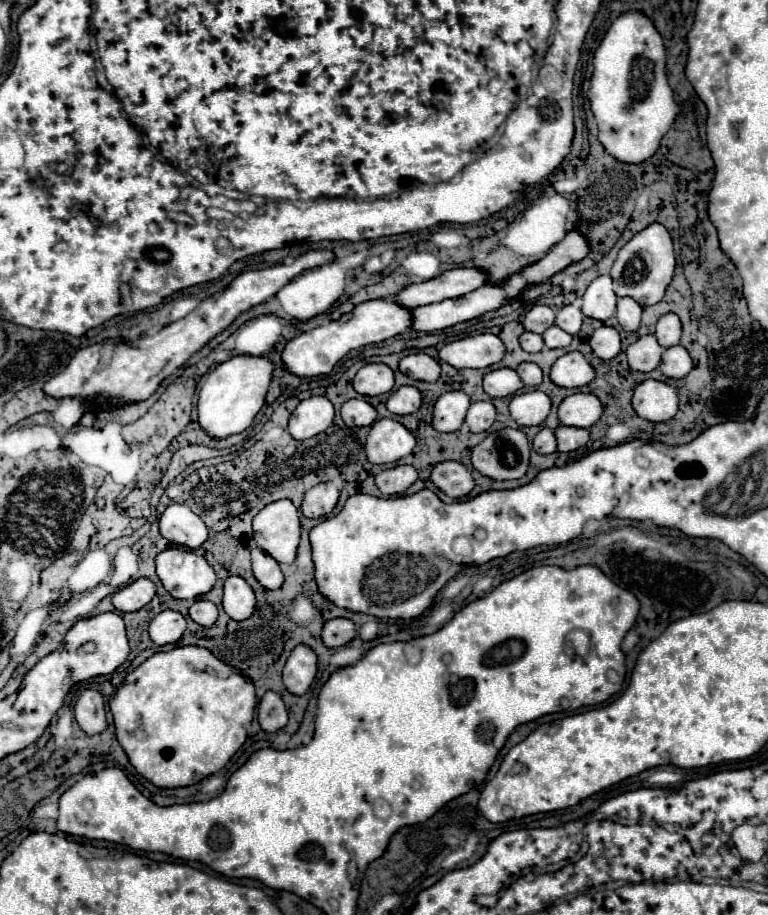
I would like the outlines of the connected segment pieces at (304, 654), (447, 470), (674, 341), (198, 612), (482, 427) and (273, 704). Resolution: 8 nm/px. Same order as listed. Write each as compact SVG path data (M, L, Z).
M298 645L282 671L286 689L292 695L304 695L316 677L316 655L308 645Z
M458 461L438 463L430 475L430 481L448 497L454 497L454 499L466 497L474 489L474 479L468 467Z
M668 313L668 315L662 315L658 319L658 325L656 325L656 339L658 343L668 349L668 347L674 347L680 343L680 333L682 333L682 323L680 319L674 315L674 313Z
M196 601L190 607L190 617L194 623L198 623L202 627L212 627L212 623L216 623L216 619L218 619L218 609L212 601Z
M490 401L472 403L468 413L466 413L466 423L468 423L472 433L488 431L494 421L496 421L496 409L494 409L494 405Z
M266 691L266 695L260 699L258 723L260 723L262 731L266 731L266 733L280 731L288 723L288 711L278 693Z

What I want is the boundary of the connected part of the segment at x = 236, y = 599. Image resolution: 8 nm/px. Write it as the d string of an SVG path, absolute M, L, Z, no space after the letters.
M228 577L224 583L224 611L234 621L244 621L254 613L256 597L242 577Z

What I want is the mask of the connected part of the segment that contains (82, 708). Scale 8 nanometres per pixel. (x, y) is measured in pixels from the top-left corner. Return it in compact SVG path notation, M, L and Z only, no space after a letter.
M86 689L74 705L74 717L86 735L102 733L106 729L106 711L100 691Z

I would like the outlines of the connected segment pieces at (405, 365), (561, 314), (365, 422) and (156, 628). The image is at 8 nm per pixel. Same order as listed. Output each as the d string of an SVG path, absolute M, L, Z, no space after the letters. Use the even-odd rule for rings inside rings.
M414 353L414 355L406 355L398 369L416 379L416 381L426 381L426 383L434 383L438 377L440 377L440 365L436 359L432 359L430 355L426 353Z
M566 305L556 313L556 325L568 331L570 335L576 335L580 331L582 319L584 319L584 313L580 311L578 305Z
M350 399L342 405L340 415L348 427L368 427L376 421L376 409L364 399Z
M162 611L162 613L158 613L150 621L150 627L148 627L150 639L158 647L178 643L184 631L186 631L186 619L178 611Z

